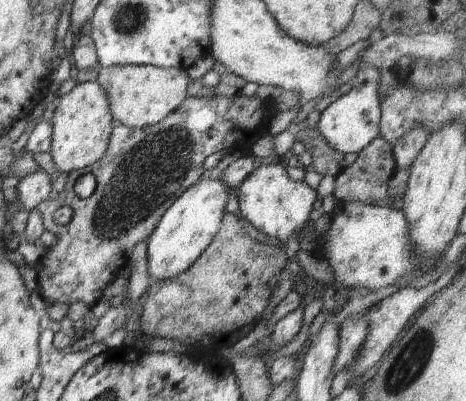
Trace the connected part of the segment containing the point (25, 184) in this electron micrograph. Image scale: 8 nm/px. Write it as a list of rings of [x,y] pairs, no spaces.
[[[45,171],[35,172],[21,179],[17,190],[19,195],[16,200],[29,212],[33,212],[39,204],[54,196],[50,179]]]

